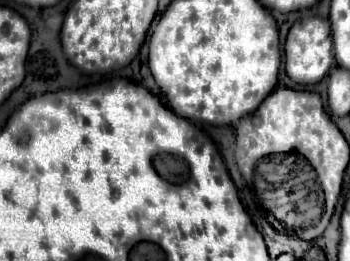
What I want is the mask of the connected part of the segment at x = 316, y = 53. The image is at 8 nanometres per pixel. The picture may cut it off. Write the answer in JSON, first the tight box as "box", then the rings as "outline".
{"box":[285,18,333,84],"outline":[[[301,18],[297,20],[285,42],[285,70],[287,76],[297,84],[317,84],[333,64],[333,40],[331,40],[331,24],[323,18]]]}

